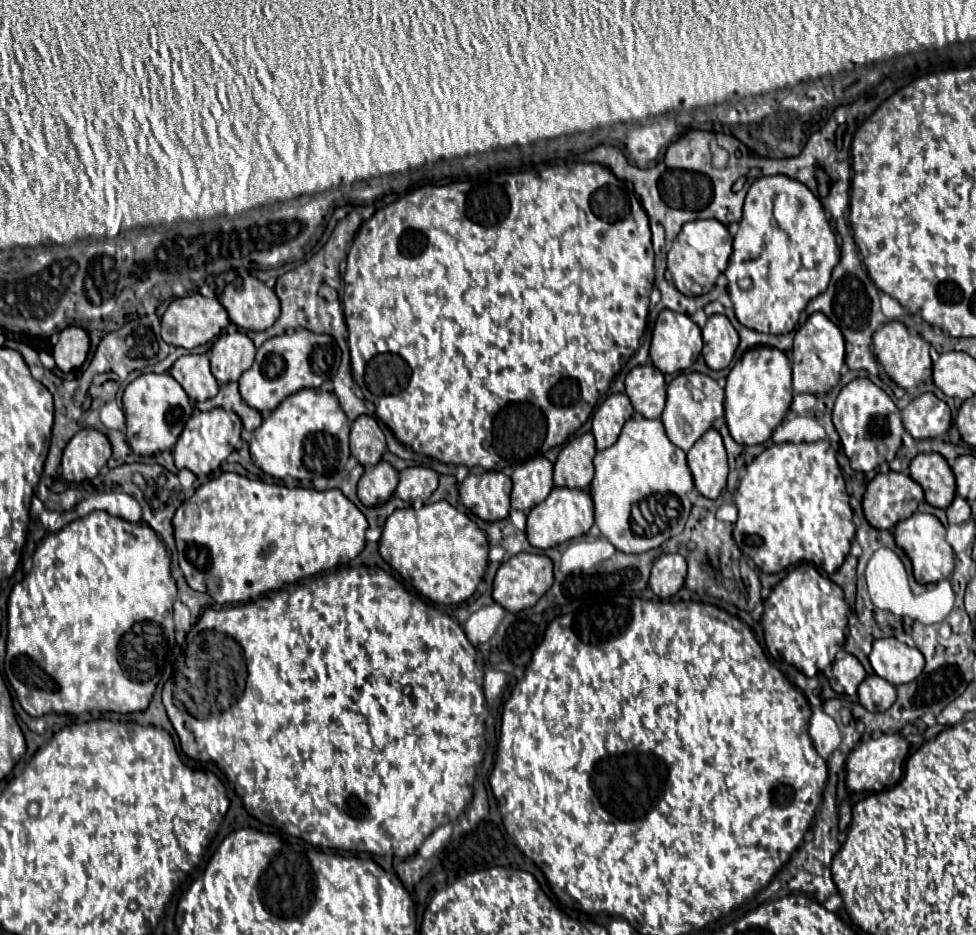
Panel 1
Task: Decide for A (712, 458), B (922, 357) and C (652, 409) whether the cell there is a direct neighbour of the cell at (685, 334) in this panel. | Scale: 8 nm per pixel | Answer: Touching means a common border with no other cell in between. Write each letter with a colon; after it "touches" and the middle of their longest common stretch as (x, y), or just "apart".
A: apart
B: apart
C: touches (656, 368)

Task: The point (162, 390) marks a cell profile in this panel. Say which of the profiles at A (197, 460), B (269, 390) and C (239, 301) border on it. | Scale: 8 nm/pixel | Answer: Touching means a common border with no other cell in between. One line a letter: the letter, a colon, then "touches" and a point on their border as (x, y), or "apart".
A: touches (183, 429)
B: apart
C: apart

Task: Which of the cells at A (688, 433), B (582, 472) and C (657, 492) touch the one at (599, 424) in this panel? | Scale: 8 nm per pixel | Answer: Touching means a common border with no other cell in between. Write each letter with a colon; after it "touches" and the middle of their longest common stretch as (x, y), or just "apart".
A: apart
B: touches (594, 440)
C: touches (619, 433)

